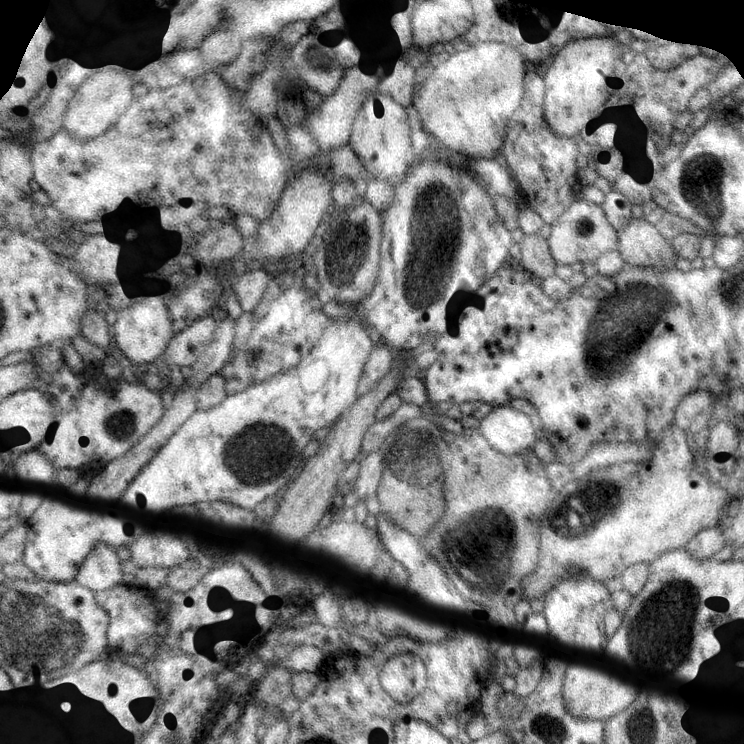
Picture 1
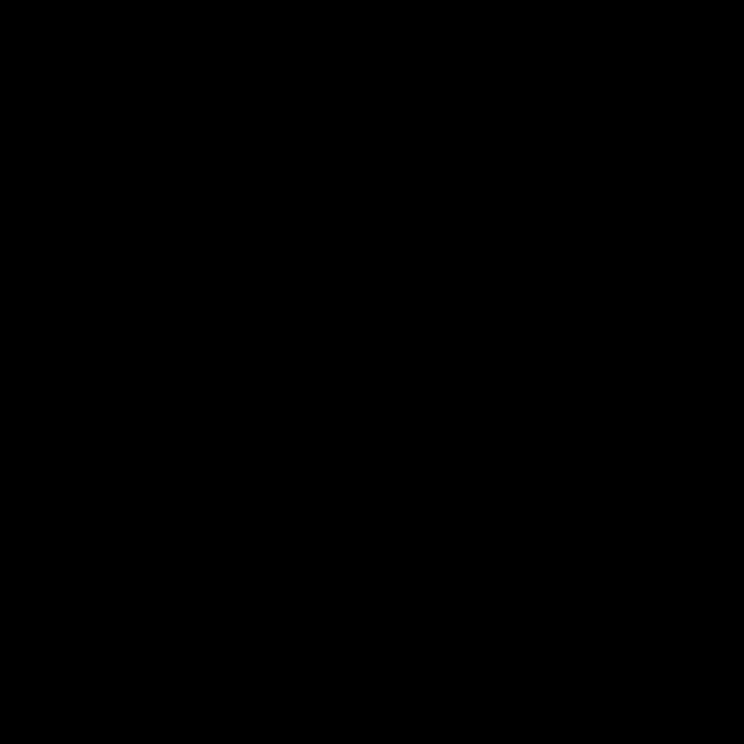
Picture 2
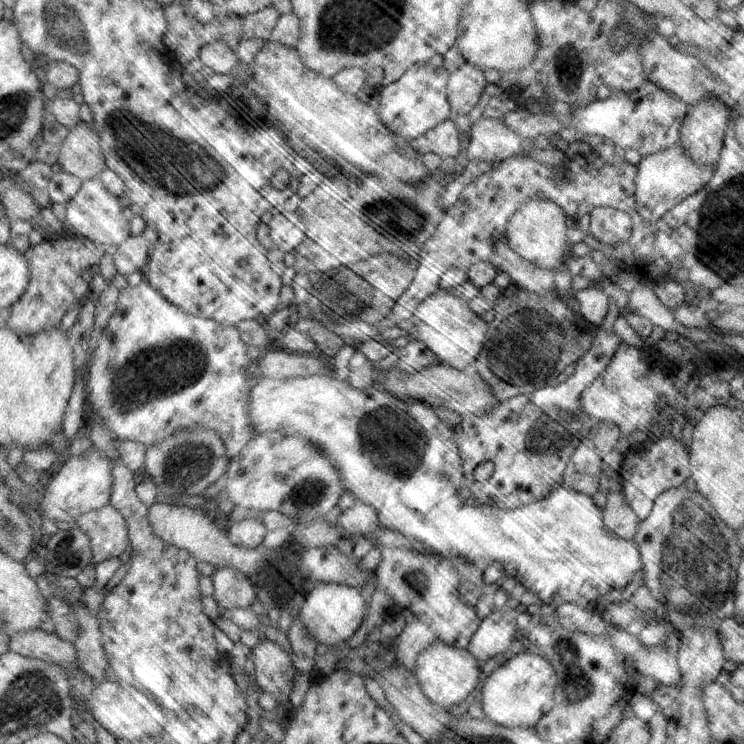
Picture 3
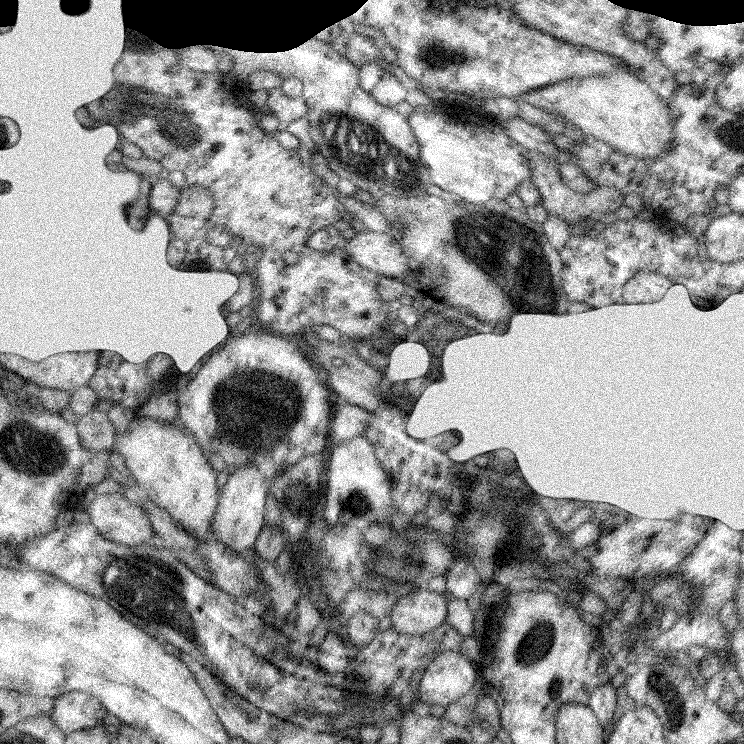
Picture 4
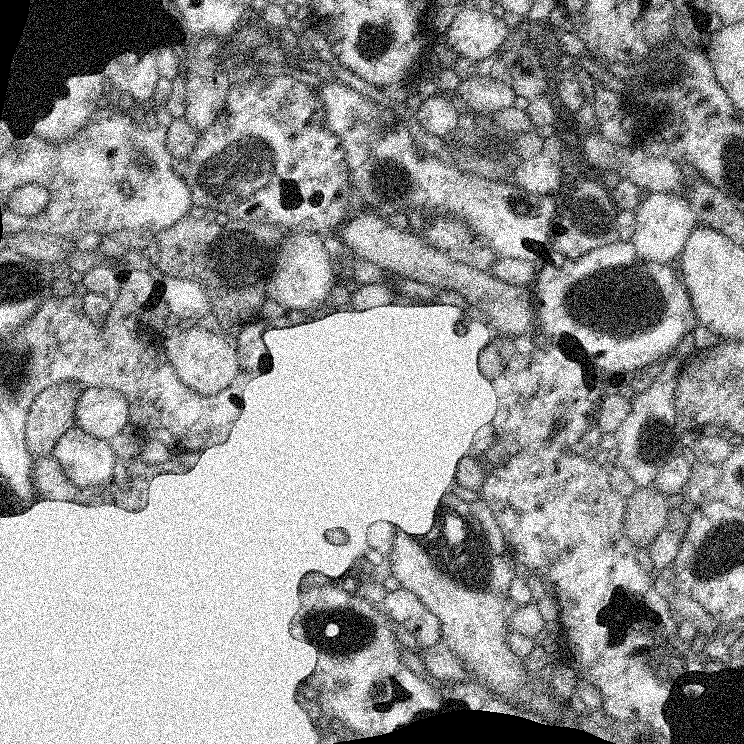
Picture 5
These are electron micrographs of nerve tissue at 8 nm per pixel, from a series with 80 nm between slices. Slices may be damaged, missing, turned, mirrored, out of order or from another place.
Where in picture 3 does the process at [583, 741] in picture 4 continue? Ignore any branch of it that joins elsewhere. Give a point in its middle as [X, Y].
[448, 677]

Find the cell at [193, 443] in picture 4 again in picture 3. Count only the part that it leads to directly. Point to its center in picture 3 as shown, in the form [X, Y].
[26, 394]

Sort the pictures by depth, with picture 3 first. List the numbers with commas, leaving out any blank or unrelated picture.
3, 1, 5, 4

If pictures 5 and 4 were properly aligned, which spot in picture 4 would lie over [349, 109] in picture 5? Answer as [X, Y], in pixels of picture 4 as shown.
[550, 560]

